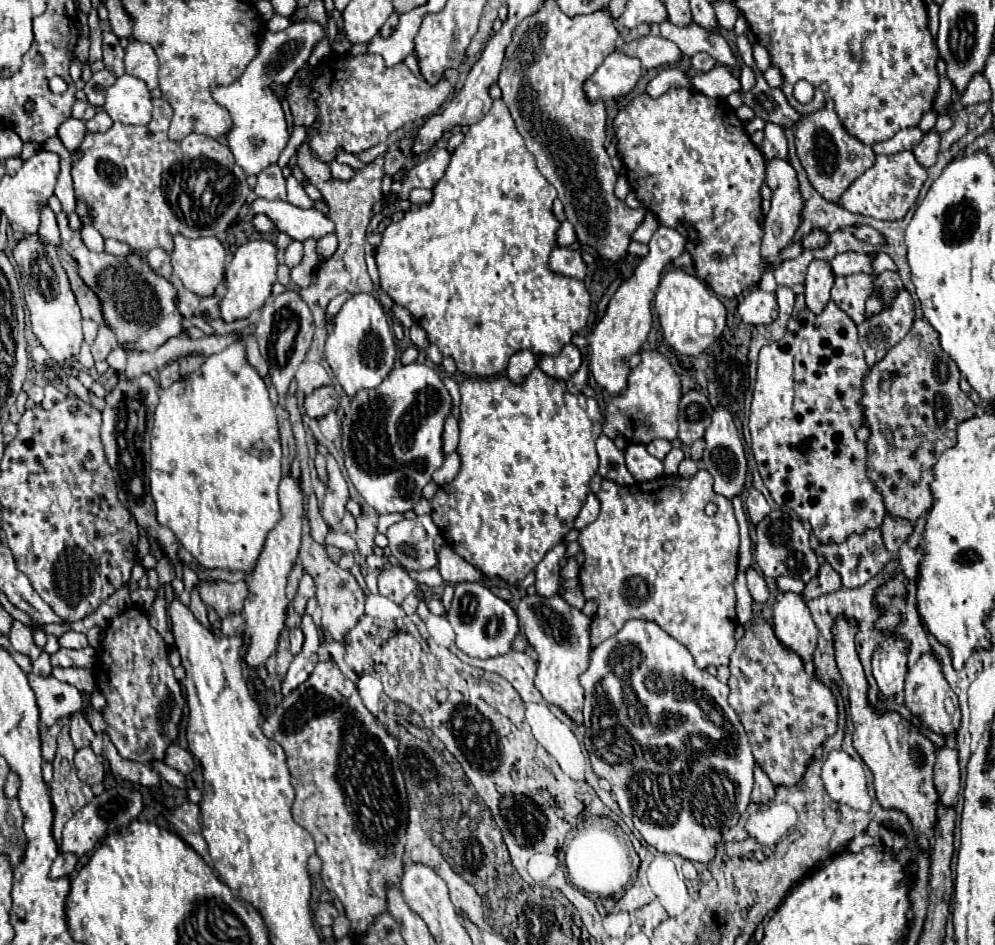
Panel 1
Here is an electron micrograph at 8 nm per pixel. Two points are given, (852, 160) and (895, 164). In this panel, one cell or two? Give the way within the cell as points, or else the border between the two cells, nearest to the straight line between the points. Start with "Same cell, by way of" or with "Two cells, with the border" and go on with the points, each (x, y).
Two cells, with the border (839, 203), (841, 195), (851, 186), (851, 183), (873, 166), (876, 155)

